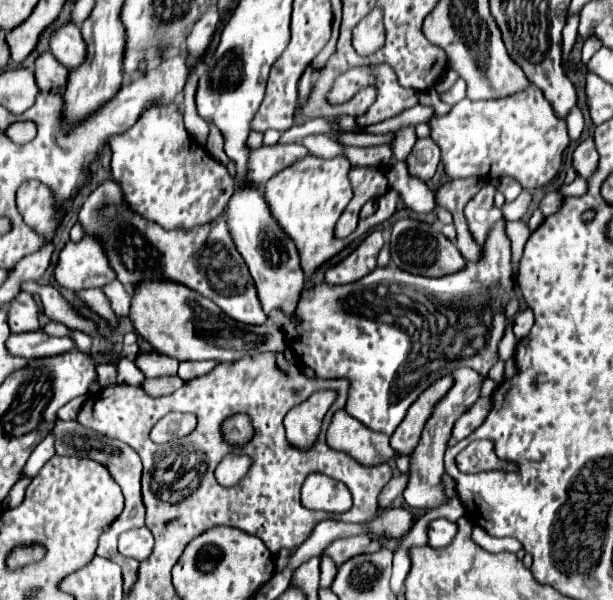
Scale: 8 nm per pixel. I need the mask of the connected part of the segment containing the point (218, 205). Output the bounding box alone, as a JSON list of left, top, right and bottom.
[110,103,234,229]

